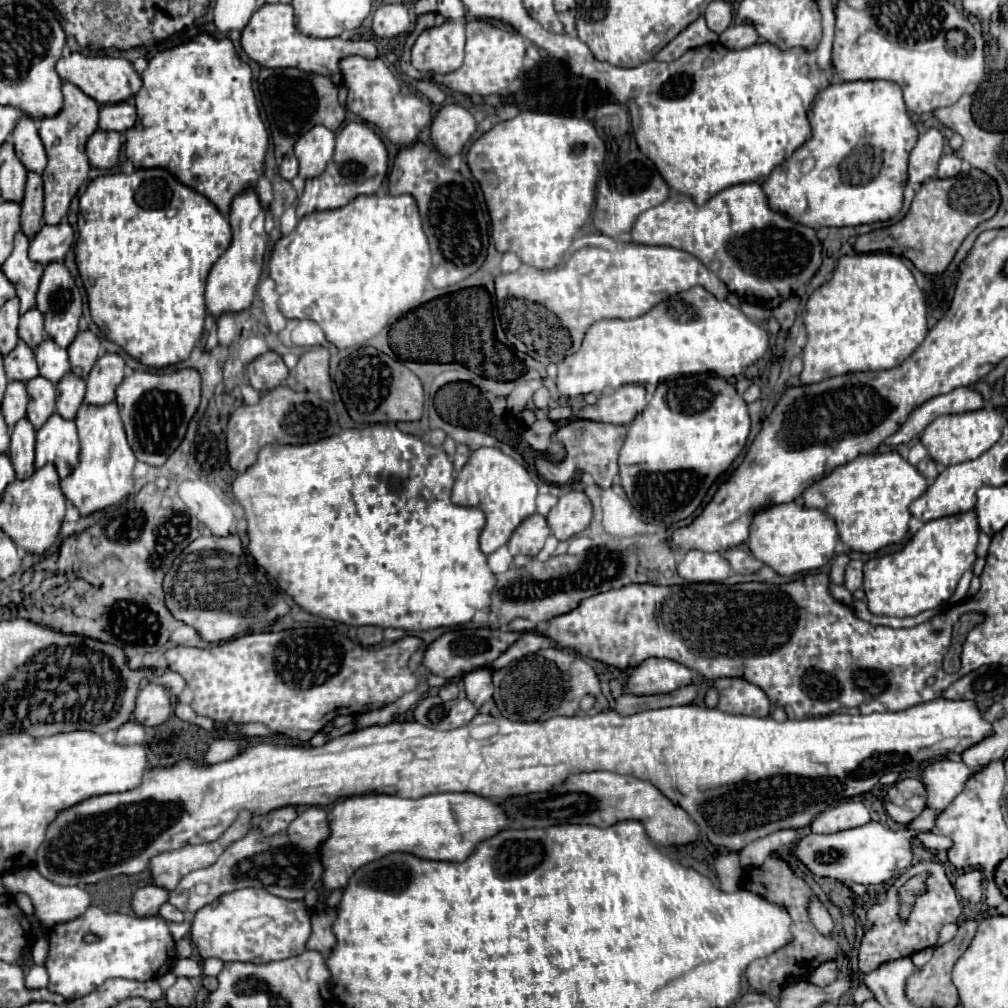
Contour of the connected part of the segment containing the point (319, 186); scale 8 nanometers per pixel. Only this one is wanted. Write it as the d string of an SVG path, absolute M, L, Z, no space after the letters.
M347 123L337 135L335 155L331 163L327 163L325 171L319 177L305 181L305 189L297 201L297 219L311 211L343 207L357 195L373 195L387 175L387 163L387 149L379 135L365 123Z

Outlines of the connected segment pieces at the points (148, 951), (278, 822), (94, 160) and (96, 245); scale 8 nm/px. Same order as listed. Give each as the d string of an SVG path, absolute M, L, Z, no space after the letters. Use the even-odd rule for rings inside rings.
M89 907L83 915L73 921L59 923L49 931L49 955L47 955L47 973L49 973L49 991L61 993L67 1001L83 997L105 979L123 977L147 981L171 971L177 959L175 943L169 933L167 921L159 915L137 917L125 913L105 913L99 907ZM85 933L95 933L101 939L95 943L85 943Z
M293 807L275 809L275 811L267 813L267 815L261 819L259 829L263 831L263 835L277 835L279 831L285 831L295 817L297 817L297 813L295 813Z
M95 131L87 141L89 163L97 169L111 169L117 163L121 135L117 131Z
M139 169L131 175L115 173L93 179L81 197L77 227L77 269L89 297L91 319L105 339L153 369L189 359L191 349L201 339L207 315L203 299L207 275L231 243L229 221L207 197L179 183L169 171Z

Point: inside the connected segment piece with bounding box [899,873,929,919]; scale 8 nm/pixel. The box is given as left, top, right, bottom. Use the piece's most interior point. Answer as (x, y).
(915, 886)

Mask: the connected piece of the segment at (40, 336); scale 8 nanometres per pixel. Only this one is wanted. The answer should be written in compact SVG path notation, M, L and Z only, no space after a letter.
M31 309L25 315L21 315L19 339L23 339L25 343L31 343L31 347L37 347L45 339L43 315L37 309Z

